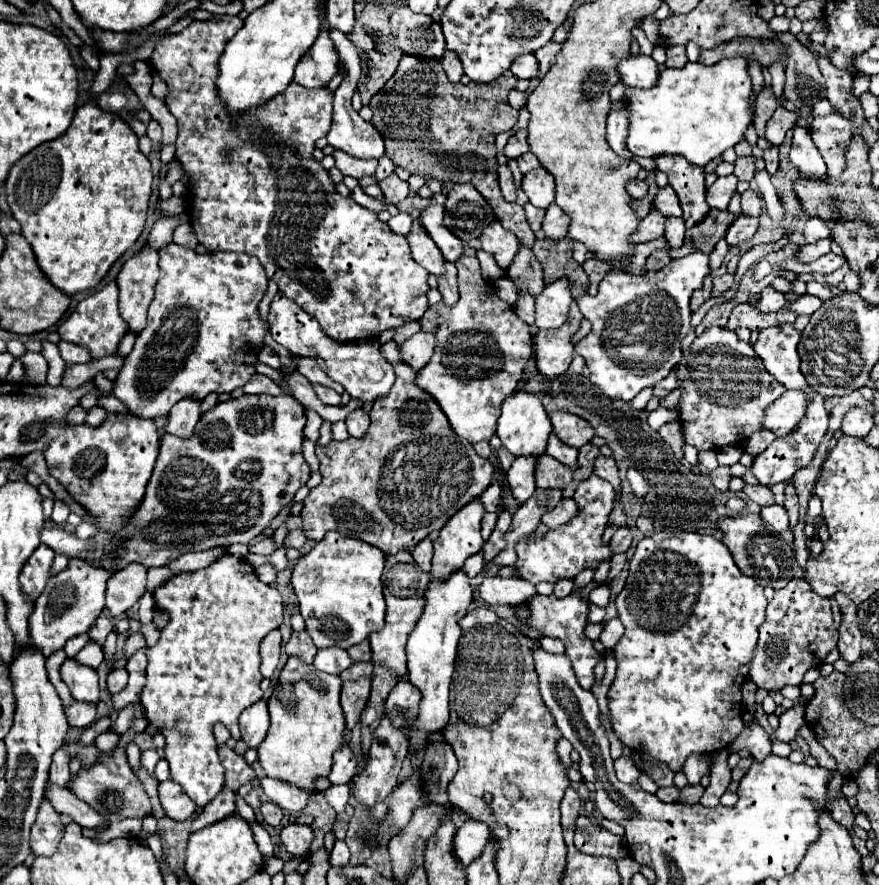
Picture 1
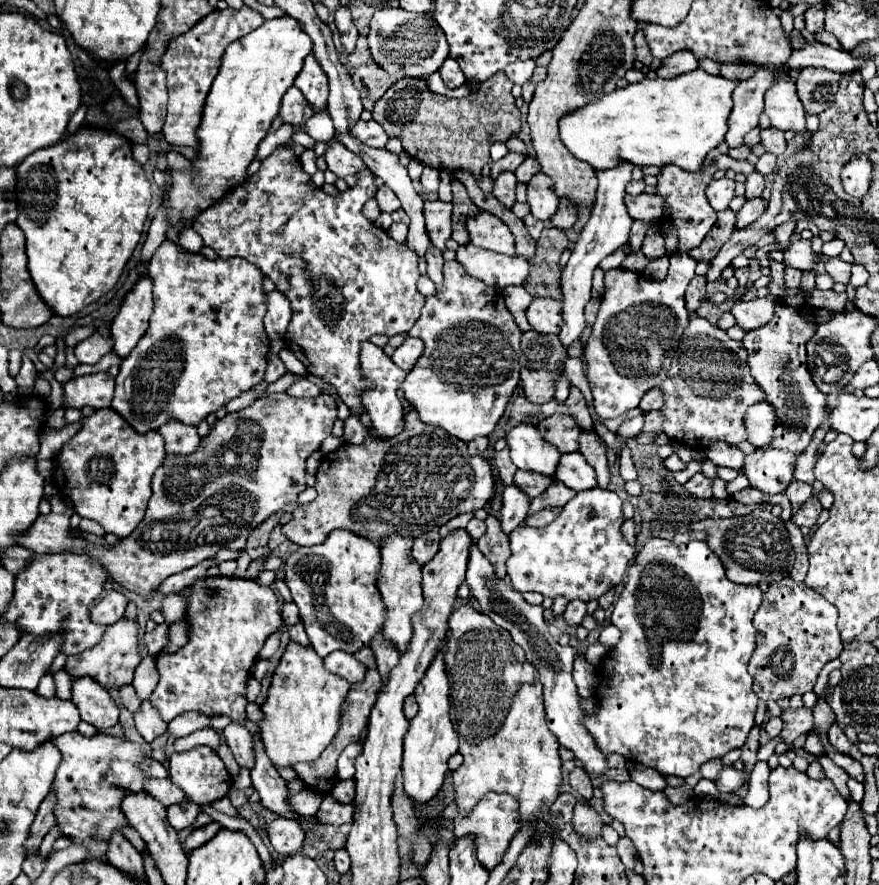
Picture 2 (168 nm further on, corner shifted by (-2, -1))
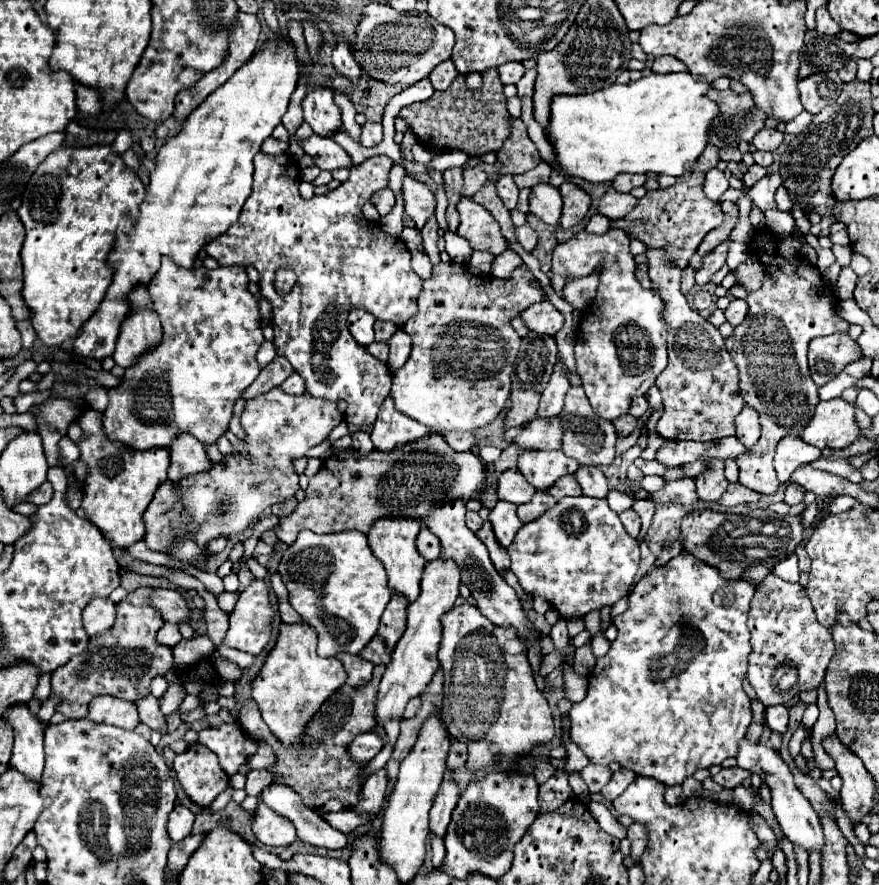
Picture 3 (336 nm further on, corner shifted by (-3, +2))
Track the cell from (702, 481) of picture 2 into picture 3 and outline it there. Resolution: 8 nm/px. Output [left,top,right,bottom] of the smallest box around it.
[648,478,698,506]

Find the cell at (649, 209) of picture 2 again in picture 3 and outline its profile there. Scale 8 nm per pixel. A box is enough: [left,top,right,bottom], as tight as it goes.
[598,188,638,220]

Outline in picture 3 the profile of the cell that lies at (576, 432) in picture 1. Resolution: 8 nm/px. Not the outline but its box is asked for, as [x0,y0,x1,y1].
[514,418,562,450]

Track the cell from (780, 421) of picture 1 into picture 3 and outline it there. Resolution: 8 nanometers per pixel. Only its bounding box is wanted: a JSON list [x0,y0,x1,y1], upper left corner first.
[734,406,760,448]

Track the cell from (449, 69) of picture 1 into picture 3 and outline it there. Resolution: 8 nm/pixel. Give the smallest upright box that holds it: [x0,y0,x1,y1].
[428,60,458,90]

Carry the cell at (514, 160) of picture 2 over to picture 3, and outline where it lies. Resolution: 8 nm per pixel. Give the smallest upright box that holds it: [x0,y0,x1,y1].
[462,164,500,198]

